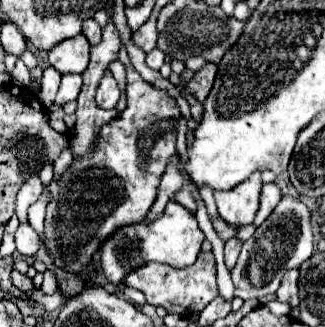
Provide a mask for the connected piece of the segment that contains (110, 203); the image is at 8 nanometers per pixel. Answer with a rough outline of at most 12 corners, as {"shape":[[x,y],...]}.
{"shape":[[124,48],[128,106],[48,188],[70,274],[144,220],[176,152],[176,100]]}

